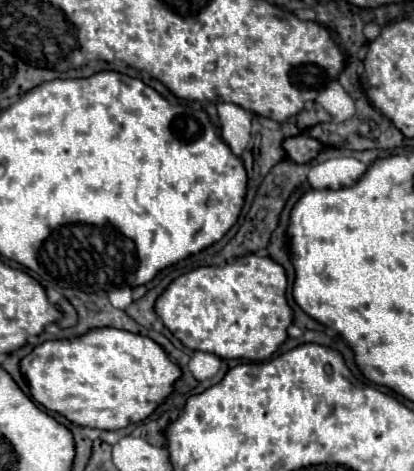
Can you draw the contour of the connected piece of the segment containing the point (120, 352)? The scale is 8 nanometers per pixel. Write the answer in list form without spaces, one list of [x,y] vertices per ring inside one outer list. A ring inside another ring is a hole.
[[[108,327],[102,331],[90,331],[90,335],[82,335],[74,341],[46,341],[20,361],[20,369],[30,385],[36,403],[44,405],[48,411],[64,415],[72,423],[102,431],[124,429],[130,423],[140,423],[150,417],[156,407],[172,395],[174,383],[182,377],[180,365],[168,357],[162,345],[144,335]]]

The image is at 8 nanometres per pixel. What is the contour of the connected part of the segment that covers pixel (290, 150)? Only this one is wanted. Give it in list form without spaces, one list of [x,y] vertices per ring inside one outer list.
[[[306,133],[302,135],[296,135],[296,137],[290,137],[282,143],[288,159],[292,159],[294,163],[310,163],[318,157],[318,153],[324,149],[322,143]]]

